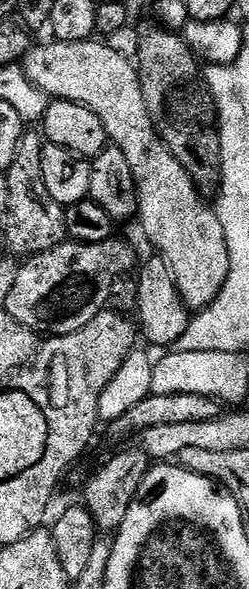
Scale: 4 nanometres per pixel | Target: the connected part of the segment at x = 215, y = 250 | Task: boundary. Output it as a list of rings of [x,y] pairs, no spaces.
[[[100,39],[53,40],[51,44],[37,44],[25,54],[22,68],[28,82],[49,98],[85,105],[102,119],[109,142],[120,148],[119,156],[132,173],[136,184],[138,222],[149,243],[170,267],[184,306],[190,311],[206,308],[214,303],[230,269],[226,235],[217,210],[204,202],[207,200],[182,163],[178,163],[152,126],[137,66]]]

